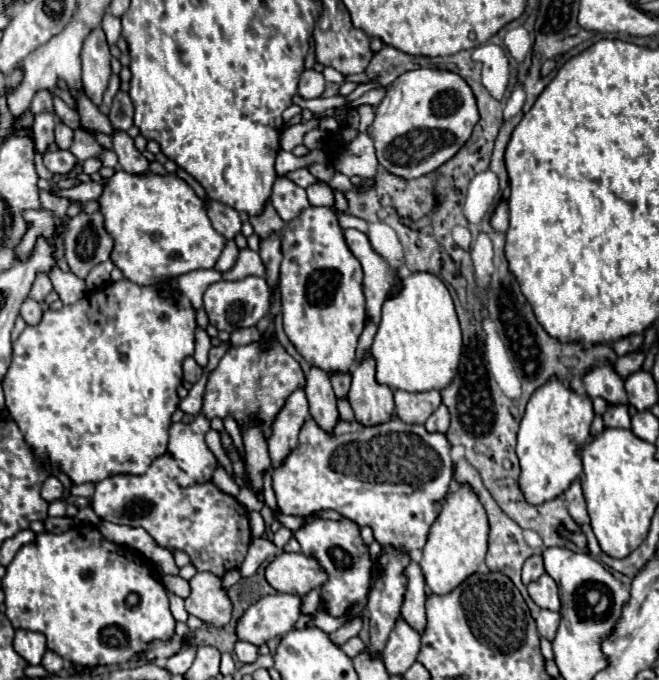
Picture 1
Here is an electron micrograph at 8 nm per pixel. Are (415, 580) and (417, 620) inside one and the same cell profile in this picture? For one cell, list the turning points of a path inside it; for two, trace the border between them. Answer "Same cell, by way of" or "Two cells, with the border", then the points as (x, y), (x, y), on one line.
Same cell, by way of (417, 600)

